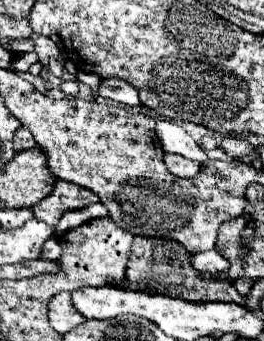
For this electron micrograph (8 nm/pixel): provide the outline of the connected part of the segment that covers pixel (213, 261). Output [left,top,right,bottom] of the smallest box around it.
[193,248,229,272]

